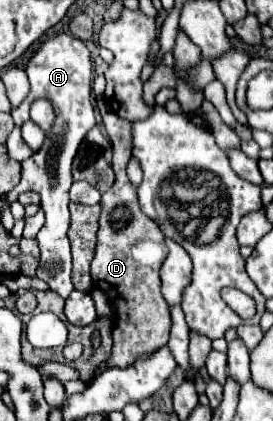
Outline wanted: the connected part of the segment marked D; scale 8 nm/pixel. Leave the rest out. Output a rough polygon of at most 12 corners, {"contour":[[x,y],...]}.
{"contour":[[97,98],[115,184],[101,196],[93,284],[117,310],[111,356],[169,340],[165,236],[127,178],[131,122]]}

